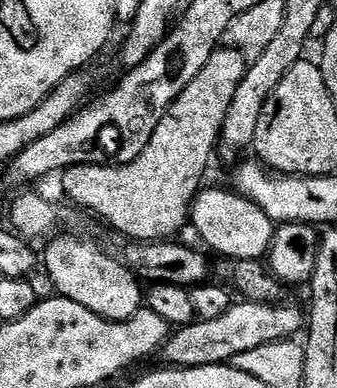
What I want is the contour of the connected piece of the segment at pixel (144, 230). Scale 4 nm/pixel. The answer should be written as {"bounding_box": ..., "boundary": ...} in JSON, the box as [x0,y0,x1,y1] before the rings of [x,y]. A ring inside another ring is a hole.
{"bounding_box":[61,46,249,241],"boundary":[[[220,46],[220,47],[216,48],[215,53],[213,54],[213,58],[209,58],[209,62],[205,62],[205,66],[202,68],[201,74],[197,74],[197,78],[193,78],[193,82],[189,82],[189,86],[185,86],[181,90],[181,94],[169,106],[169,110],[161,118],[161,122],[157,126],[157,130],[153,130],[153,138],[149,142],[149,146],[145,146],[145,150],[141,150],[141,154],[137,158],[133,158],[133,162],[129,162],[128,164],[112,163],[113,165],[107,164],[108,162],[100,162],[97,164],[82,164],[81,166],[73,166],[72,168],[64,168],[61,173],[61,179],[63,179],[64,194],[67,195],[68,198],[71,199],[72,202],[75,203],[77,207],[88,208],[88,210],[91,211],[93,215],[100,216],[100,218],[103,219],[104,222],[107,223],[109,227],[116,228],[116,230],[119,231],[121,235],[123,235],[123,238],[126,238],[127,240],[137,240],[137,241],[140,241],[140,240],[171,240],[172,238],[178,237],[175,235],[177,235],[178,232],[181,231],[183,227],[185,229],[188,227],[188,224],[189,224],[189,221],[191,218],[191,204],[193,203],[193,201],[195,201],[195,197],[199,195],[201,189],[204,187],[205,181],[203,181],[203,175],[206,174],[207,167],[210,166],[211,159],[214,158],[215,152],[216,152],[216,156],[217,156],[217,149],[220,147],[220,144],[221,144],[219,135],[221,134],[221,130],[225,126],[225,114],[229,114],[229,106],[233,103],[233,94],[237,94],[237,86],[241,86],[241,78],[245,78],[245,74],[247,73],[248,63],[249,63],[248,57],[244,56],[243,53],[239,52],[236,48],[233,48],[230,46]]]}

